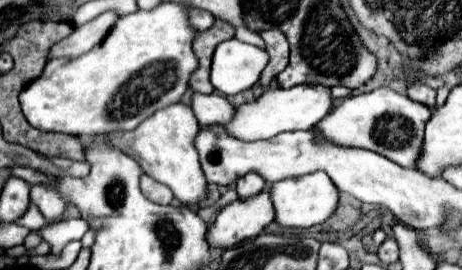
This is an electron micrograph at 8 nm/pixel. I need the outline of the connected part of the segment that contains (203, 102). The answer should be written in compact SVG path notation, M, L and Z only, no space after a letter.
M195 93L191 101L191 109L197 115L199 125L211 125L211 123L229 123L235 115L235 107L223 97L223 95L203 95Z

